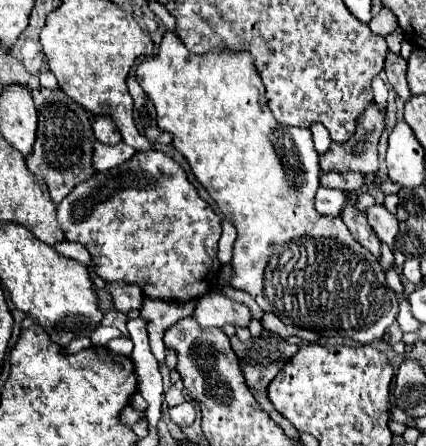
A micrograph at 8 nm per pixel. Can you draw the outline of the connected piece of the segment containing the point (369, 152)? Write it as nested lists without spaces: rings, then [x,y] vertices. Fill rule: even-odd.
[[[375,102],[359,116],[359,122],[357,122],[357,130],[355,134],[347,140],[347,142],[333,142],[331,148],[321,156],[319,160],[319,166],[323,172],[329,172],[329,170],[363,170],[363,174],[375,174],[379,170],[379,156],[377,156],[377,144],[379,144],[379,138],[385,130],[385,114],[387,110],[385,108],[379,108]]]

